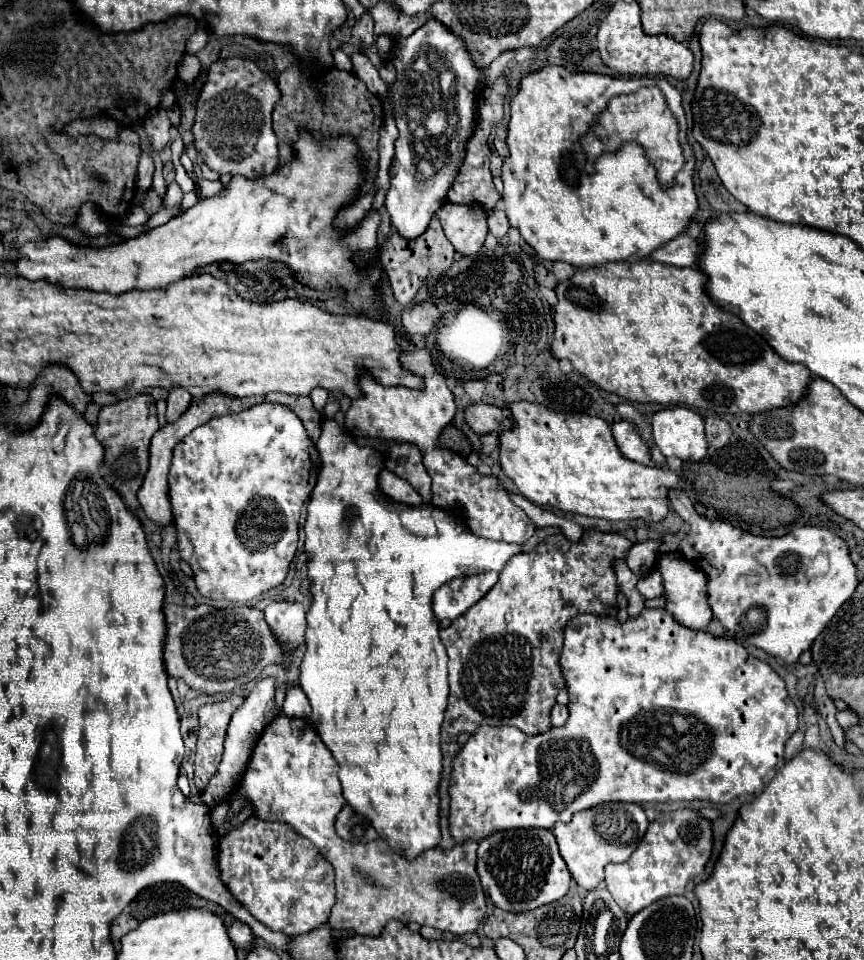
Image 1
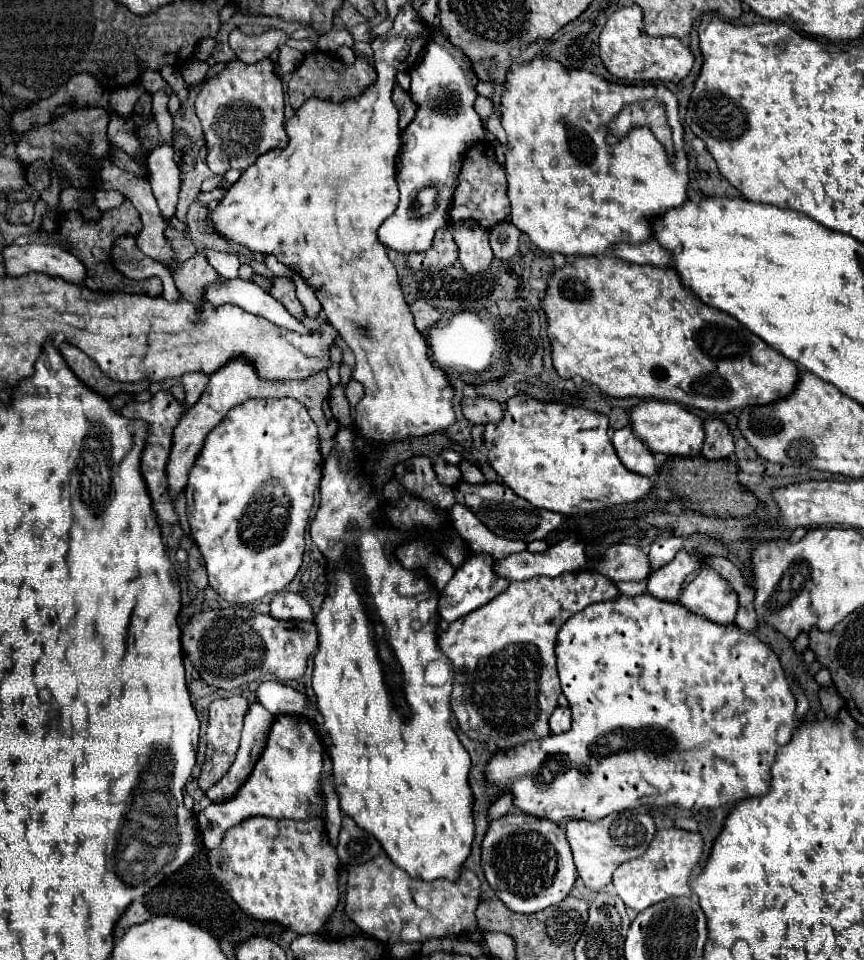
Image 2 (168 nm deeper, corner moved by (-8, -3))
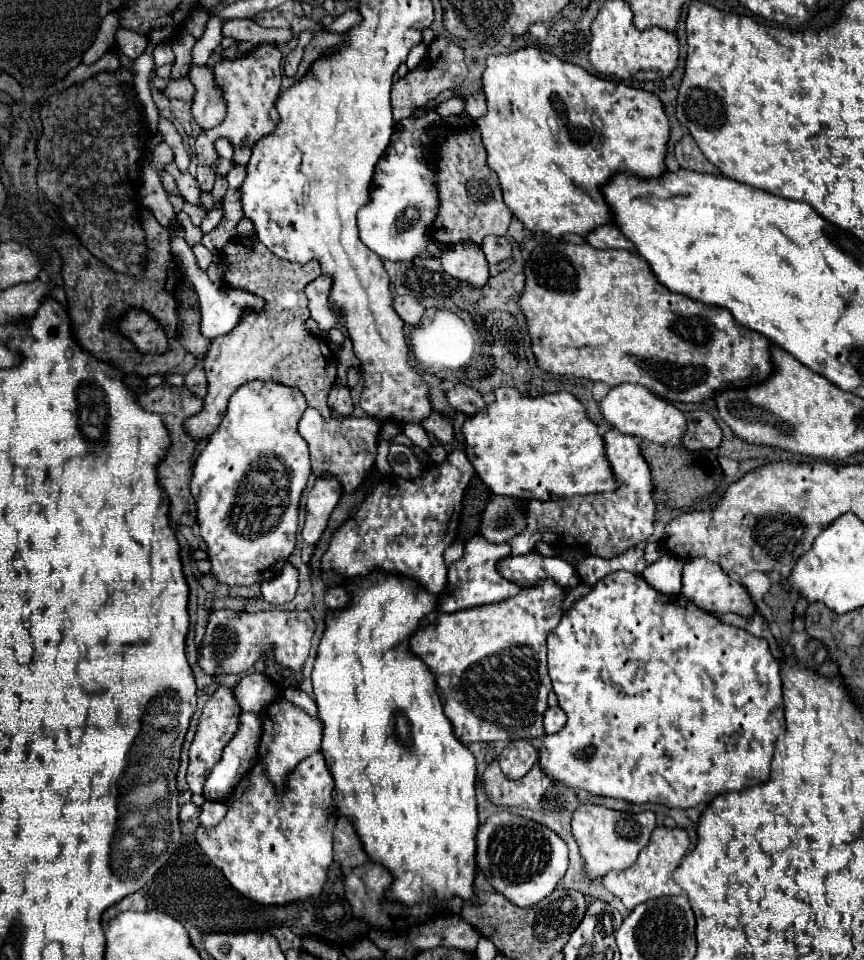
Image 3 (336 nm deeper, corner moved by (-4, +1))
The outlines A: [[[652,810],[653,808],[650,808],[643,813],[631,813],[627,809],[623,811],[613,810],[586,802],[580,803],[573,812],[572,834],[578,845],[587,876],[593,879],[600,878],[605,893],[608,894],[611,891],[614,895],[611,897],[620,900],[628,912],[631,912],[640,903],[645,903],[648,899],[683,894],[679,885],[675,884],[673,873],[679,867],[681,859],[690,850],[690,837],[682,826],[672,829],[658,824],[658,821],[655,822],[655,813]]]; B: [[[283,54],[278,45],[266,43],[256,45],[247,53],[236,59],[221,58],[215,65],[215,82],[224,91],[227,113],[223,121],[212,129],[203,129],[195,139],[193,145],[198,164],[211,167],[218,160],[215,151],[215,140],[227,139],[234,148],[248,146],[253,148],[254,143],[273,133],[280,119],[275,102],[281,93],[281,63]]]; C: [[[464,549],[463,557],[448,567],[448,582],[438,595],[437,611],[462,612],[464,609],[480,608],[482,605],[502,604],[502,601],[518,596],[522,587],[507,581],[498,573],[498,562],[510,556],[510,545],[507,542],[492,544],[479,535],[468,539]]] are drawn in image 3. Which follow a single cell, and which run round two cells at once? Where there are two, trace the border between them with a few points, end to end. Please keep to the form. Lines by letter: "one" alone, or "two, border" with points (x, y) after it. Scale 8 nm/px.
A: two, border (657, 823), (634, 863), (622, 870), (609, 870), (601, 879)
B: one
C: one

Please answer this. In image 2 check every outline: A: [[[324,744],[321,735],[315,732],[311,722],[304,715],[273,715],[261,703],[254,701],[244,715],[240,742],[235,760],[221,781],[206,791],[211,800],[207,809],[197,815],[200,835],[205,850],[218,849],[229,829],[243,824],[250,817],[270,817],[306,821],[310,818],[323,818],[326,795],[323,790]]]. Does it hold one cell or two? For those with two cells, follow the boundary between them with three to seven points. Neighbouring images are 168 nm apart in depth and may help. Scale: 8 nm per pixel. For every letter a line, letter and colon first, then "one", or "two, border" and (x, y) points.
A: two, border (276, 716), (250, 775), (242, 786), (228, 800), (222, 803), (211, 803)

